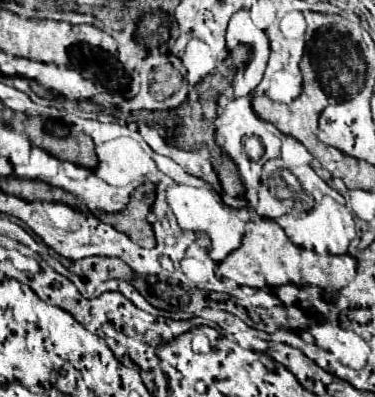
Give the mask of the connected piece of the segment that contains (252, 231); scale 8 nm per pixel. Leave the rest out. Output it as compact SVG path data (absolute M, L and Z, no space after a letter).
M256 218L246 222L246 234L242 244L228 254L224 262L220 262L218 272L220 278L230 278L238 286L250 288L276 288L282 284L296 284L296 286L318 286L322 292L330 296L338 296L342 288L350 284L356 274L356 258L350 254L340 256L320 256L312 250L304 250L294 246L284 230L270 218Z

